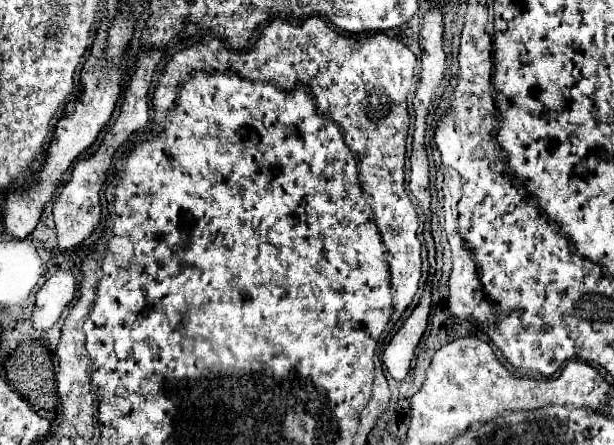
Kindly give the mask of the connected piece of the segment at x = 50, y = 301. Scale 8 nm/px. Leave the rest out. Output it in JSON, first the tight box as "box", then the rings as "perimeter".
{"box":[32,264,78,330],"perimeter":[[[76,264],[68,268],[60,268],[36,294],[36,310],[32,316],[32,326],[36,330],[48,330],[56,324],[62,310],[74,300],[78,278],[74,274]]]}

